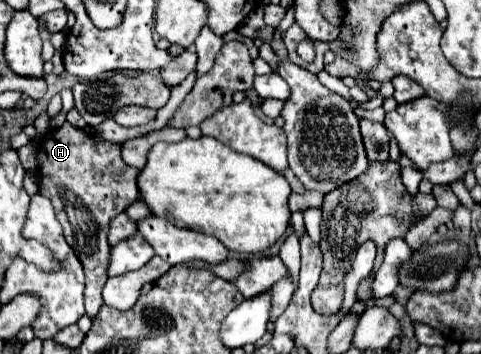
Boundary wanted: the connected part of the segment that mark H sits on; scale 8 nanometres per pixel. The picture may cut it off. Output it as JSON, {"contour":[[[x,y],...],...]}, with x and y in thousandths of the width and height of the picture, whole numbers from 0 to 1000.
{"contour":[[[148,347],[102,364],[85,387],[77,415],[77,477],[81,545],[106,562],[131,664],[177,754],[177,873],[181,895],[193,901],[214,862],[210,822],[222,794],[231,703],[222,686],[227,624],[289,562],[289,477],[277,472],[277,500],[268,500],[272,477],[252,449],[247,404],[198,393]]]}

